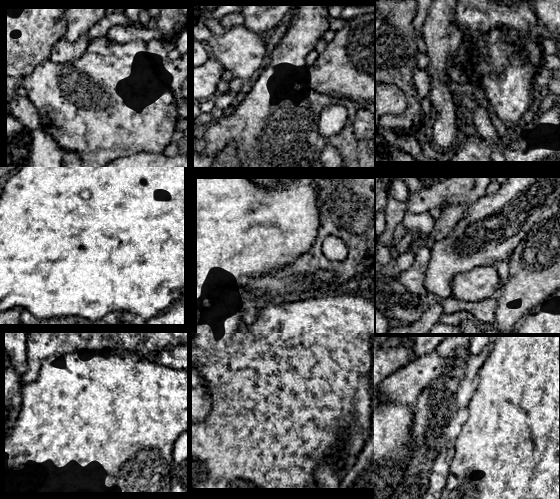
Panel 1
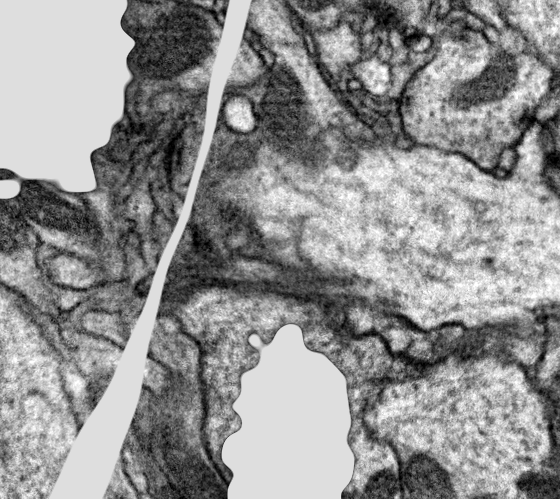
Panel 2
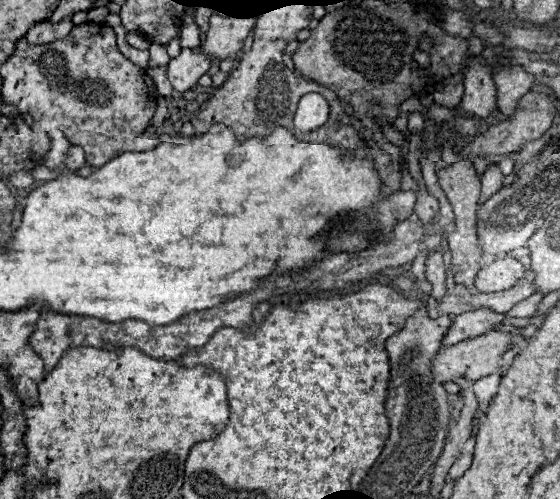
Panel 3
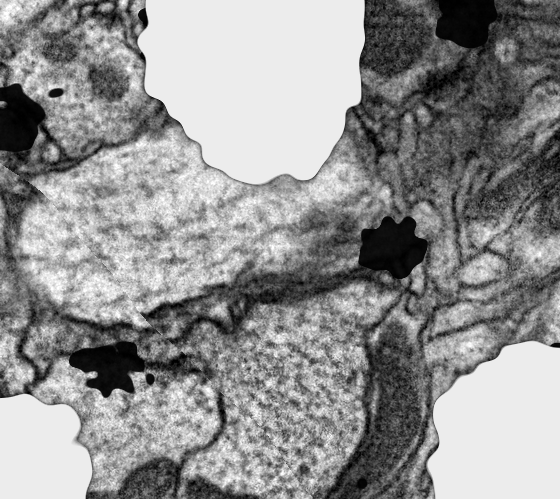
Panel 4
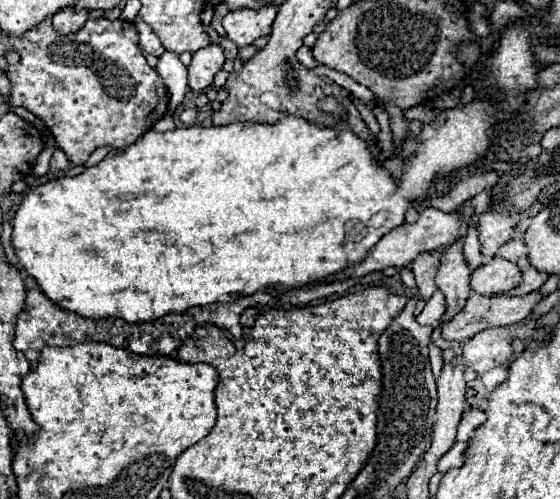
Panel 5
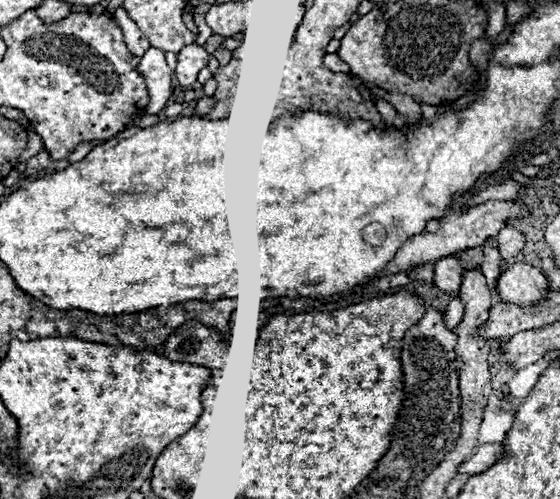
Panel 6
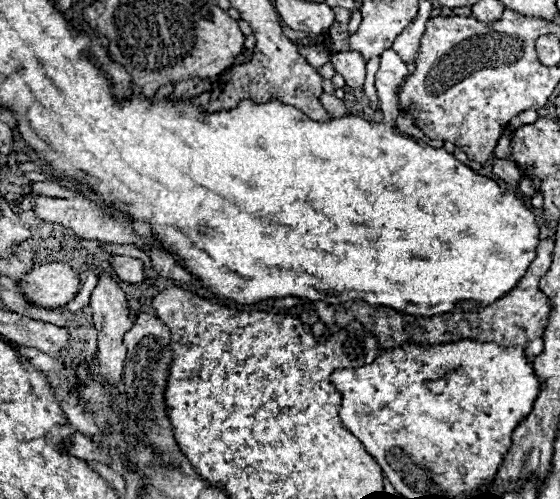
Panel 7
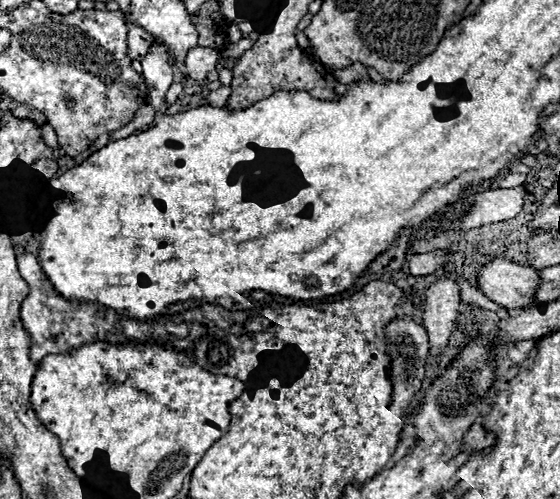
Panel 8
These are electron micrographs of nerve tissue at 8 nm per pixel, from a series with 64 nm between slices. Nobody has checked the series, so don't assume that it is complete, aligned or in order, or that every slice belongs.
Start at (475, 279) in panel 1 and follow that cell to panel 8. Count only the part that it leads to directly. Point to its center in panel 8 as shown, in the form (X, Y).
(513, 286)

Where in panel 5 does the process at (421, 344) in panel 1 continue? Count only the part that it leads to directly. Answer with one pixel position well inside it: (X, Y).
(481, 312)

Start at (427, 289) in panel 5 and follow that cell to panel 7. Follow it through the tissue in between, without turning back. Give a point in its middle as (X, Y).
(129, 270)

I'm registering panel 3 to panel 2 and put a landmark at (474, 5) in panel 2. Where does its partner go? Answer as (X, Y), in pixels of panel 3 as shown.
(79, 2)

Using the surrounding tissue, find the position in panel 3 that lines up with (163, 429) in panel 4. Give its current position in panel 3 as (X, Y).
(171, 422)

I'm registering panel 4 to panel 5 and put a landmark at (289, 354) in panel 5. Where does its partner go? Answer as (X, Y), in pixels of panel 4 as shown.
(282, 347)

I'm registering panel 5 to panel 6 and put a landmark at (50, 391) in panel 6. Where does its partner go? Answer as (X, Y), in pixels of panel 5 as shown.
(76, 396)

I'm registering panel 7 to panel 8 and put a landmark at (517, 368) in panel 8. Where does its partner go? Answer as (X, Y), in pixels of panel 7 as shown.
(33, 375)

